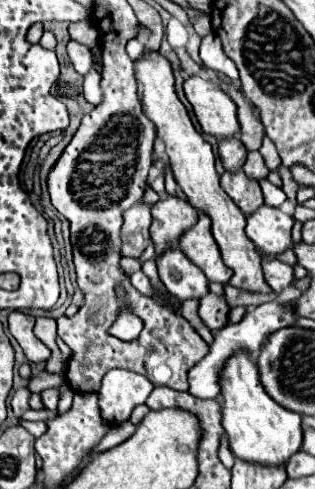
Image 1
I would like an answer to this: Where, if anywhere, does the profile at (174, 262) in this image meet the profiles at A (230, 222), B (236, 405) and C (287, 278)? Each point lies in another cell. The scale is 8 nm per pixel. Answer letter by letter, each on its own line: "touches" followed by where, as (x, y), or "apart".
A: apart
B: apart
C: apart

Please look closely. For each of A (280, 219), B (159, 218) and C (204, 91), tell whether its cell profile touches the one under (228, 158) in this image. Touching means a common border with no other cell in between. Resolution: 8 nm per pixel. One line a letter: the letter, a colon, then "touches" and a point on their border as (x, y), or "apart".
A: apart
B: apart
C: touches (228, 138)

